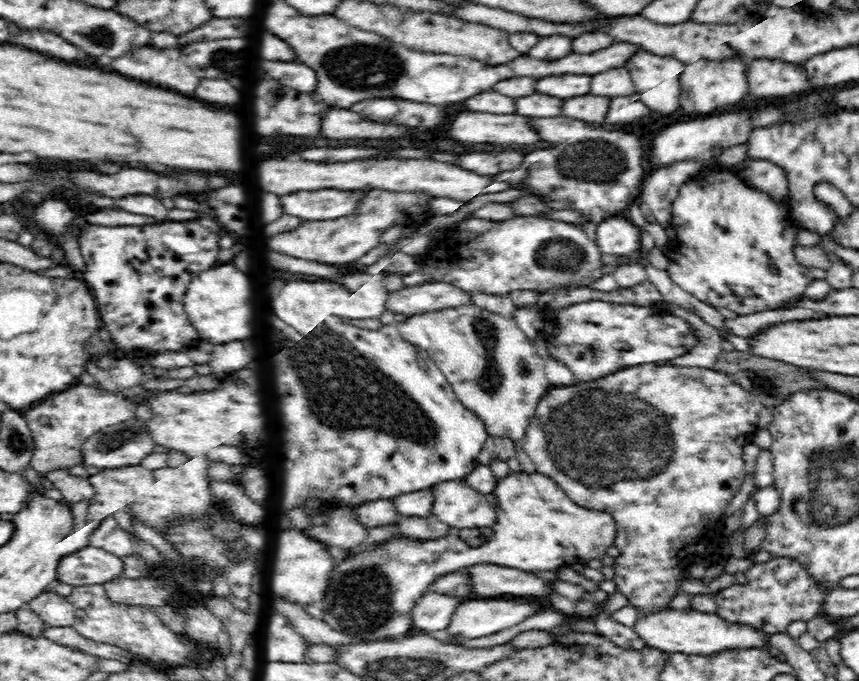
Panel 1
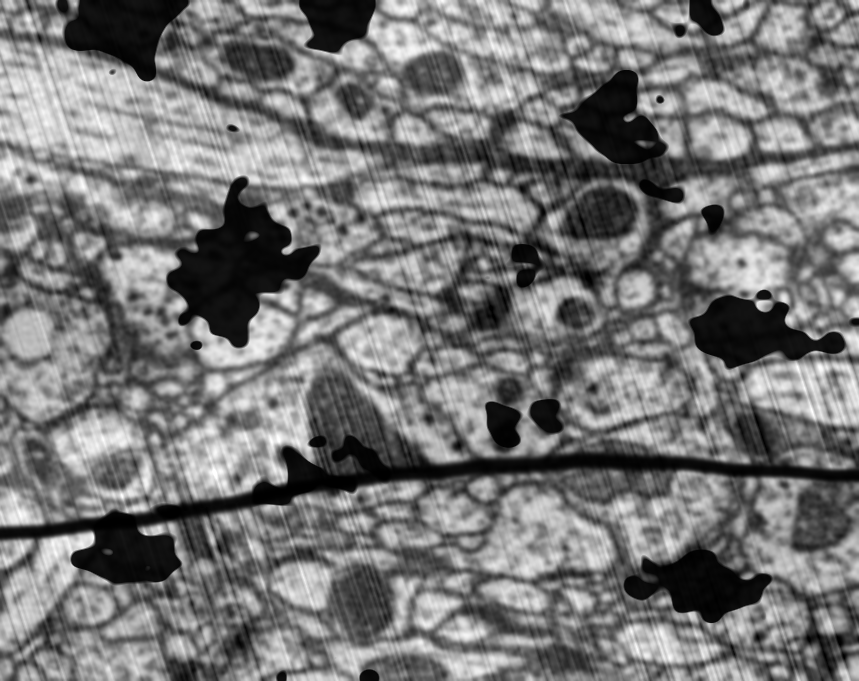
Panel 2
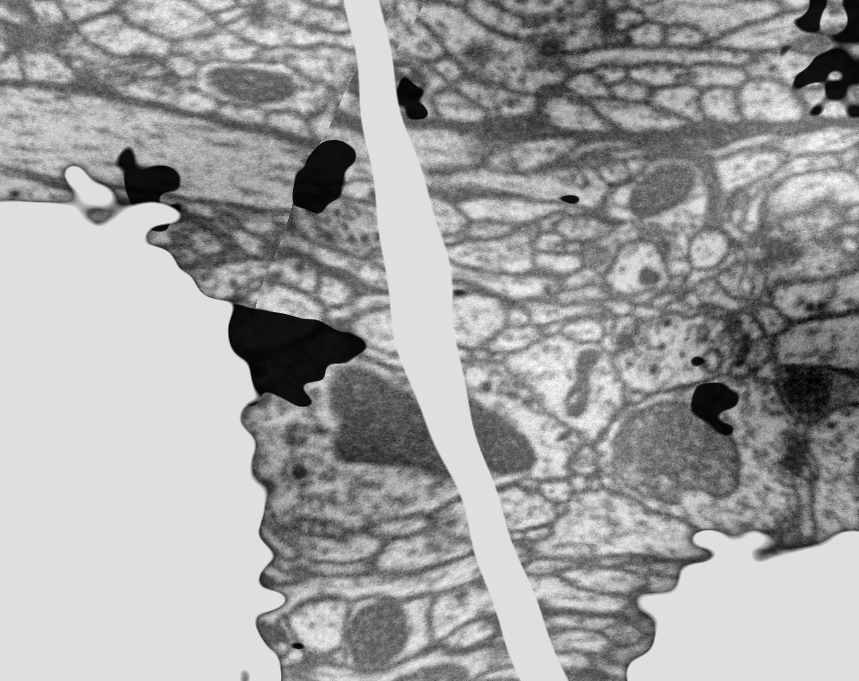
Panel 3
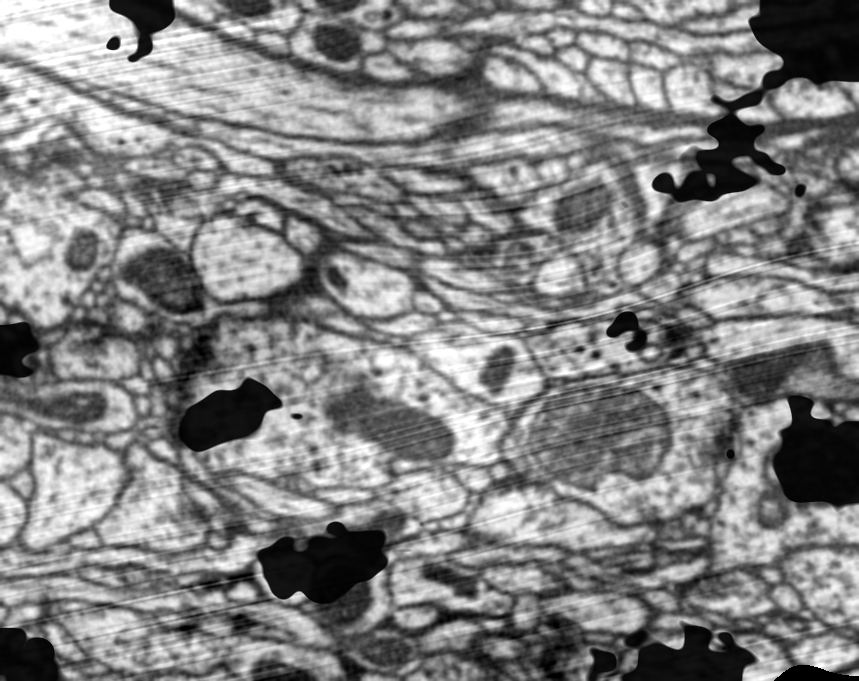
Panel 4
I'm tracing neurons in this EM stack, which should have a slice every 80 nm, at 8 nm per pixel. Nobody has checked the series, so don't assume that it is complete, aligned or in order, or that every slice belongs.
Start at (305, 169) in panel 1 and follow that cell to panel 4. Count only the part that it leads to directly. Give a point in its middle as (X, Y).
(515, 182)

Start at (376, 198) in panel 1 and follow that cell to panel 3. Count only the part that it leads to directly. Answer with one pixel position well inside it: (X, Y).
(515, 255)

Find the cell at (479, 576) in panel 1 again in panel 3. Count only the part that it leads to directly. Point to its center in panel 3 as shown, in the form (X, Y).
(602, 579)

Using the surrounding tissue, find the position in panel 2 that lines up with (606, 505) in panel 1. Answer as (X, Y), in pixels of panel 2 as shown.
(605, 516)

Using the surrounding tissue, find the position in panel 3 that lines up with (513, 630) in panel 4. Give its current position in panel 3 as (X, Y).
(621, 628)

